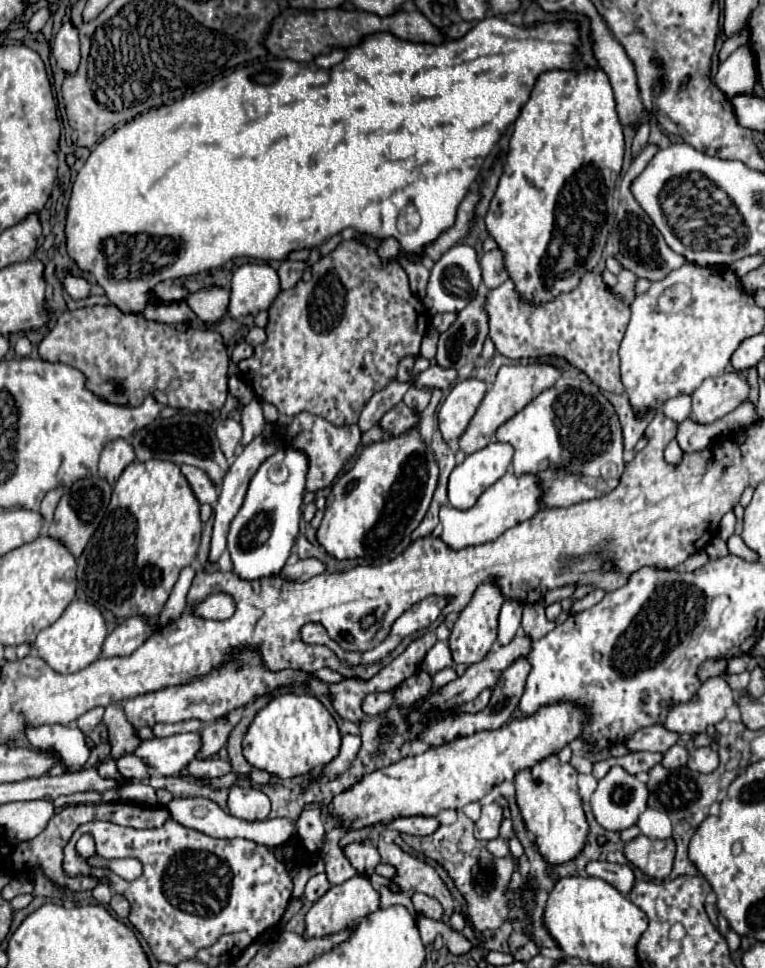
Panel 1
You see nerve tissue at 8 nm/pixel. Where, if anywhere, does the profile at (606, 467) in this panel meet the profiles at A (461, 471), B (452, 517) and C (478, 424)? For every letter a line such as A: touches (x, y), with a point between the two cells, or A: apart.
A: touches (511, 446)
B: touches (536, 482)
C: touches (520, 410)

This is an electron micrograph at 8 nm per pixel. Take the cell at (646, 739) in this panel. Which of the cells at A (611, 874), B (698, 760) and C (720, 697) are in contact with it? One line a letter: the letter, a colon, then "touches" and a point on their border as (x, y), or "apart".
A: apart
B: apart
C: touches (670, 730)

